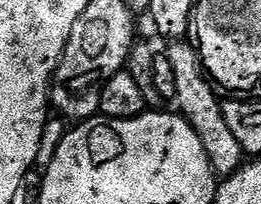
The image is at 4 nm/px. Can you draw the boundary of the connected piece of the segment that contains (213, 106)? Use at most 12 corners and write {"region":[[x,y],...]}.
{"region":[[174,42],[177,111],[215,173],[244,163],[222,100],[193,43]]}

